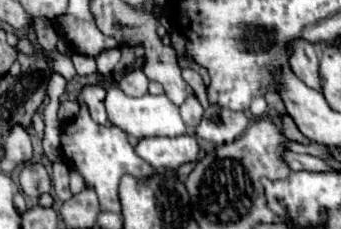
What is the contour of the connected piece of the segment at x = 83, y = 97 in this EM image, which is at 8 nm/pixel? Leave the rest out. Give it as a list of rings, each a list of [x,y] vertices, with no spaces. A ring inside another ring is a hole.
[[[89,85],[89,87],[85,87],[85,89],[81,91],[79,99],[77,99],[77,103],[85,103],[85,105],[89,107],[91,117],[93,117],[97,123],[105,125],[105,123],[107,123],[107,113],[105,113],[103,101],[105,101],[105,87],[103,87],[103,85]]]

